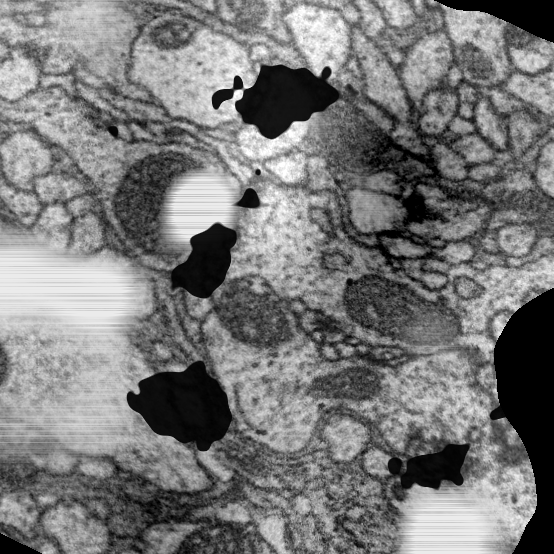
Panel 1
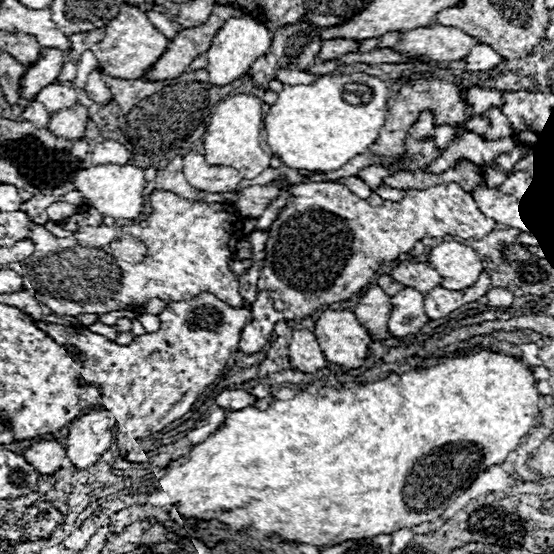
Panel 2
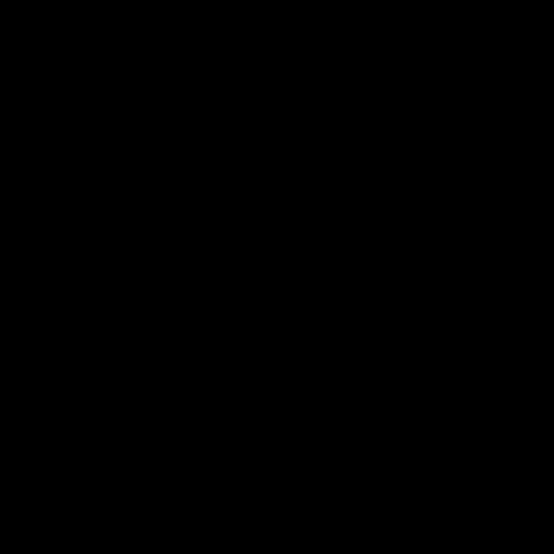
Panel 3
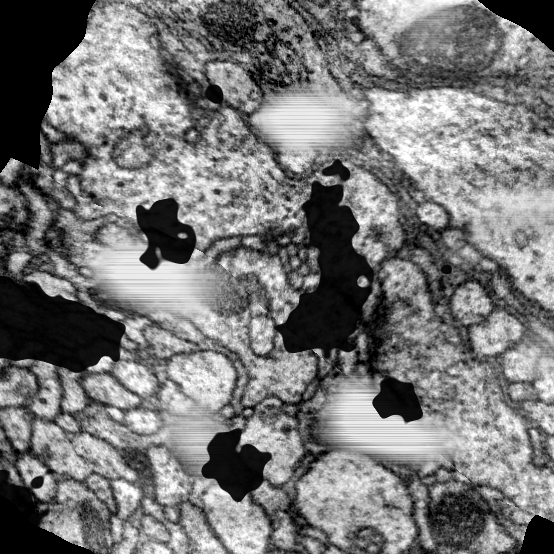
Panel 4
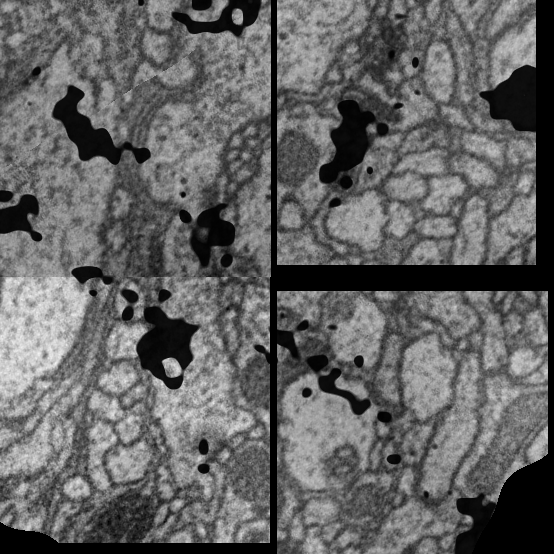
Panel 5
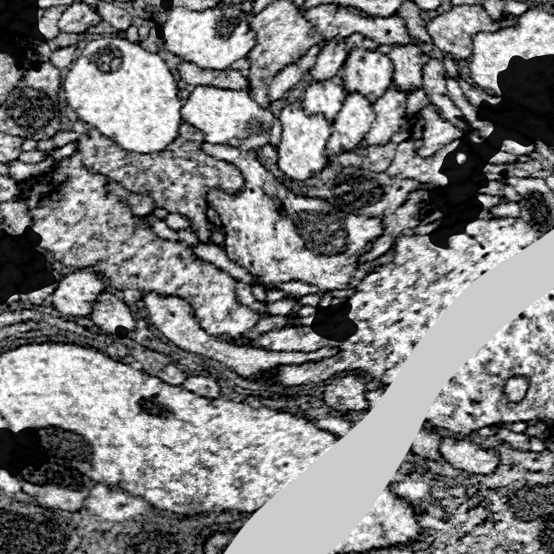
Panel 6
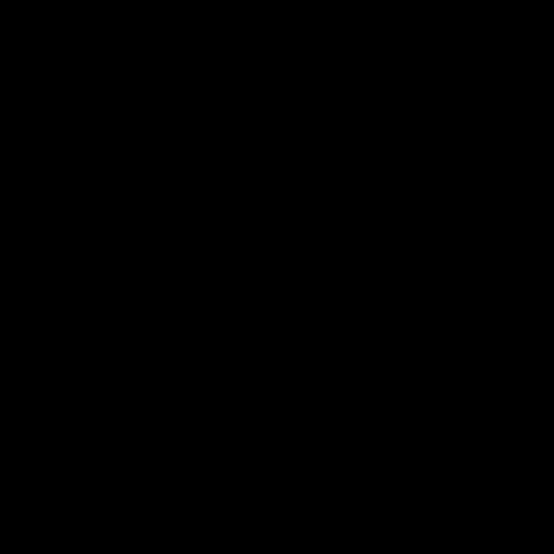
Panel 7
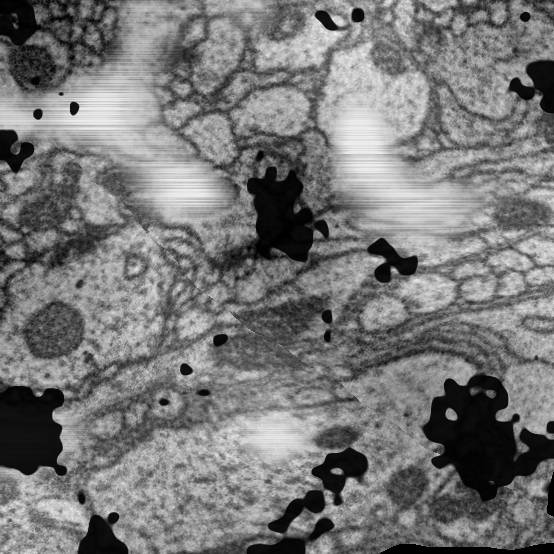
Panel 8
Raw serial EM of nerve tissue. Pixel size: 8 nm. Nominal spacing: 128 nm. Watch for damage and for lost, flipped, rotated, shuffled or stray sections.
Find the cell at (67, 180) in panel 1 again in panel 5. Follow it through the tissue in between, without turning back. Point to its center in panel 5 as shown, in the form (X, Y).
(129, 429)

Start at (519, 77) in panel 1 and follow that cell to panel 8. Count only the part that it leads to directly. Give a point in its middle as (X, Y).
(146, 31)

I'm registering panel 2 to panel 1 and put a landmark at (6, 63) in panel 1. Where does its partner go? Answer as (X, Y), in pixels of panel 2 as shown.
(500, 186)

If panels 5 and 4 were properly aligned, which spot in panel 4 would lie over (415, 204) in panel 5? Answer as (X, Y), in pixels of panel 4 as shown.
(156, 392)

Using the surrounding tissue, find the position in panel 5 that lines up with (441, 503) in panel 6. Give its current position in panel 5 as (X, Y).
(107, 11)

